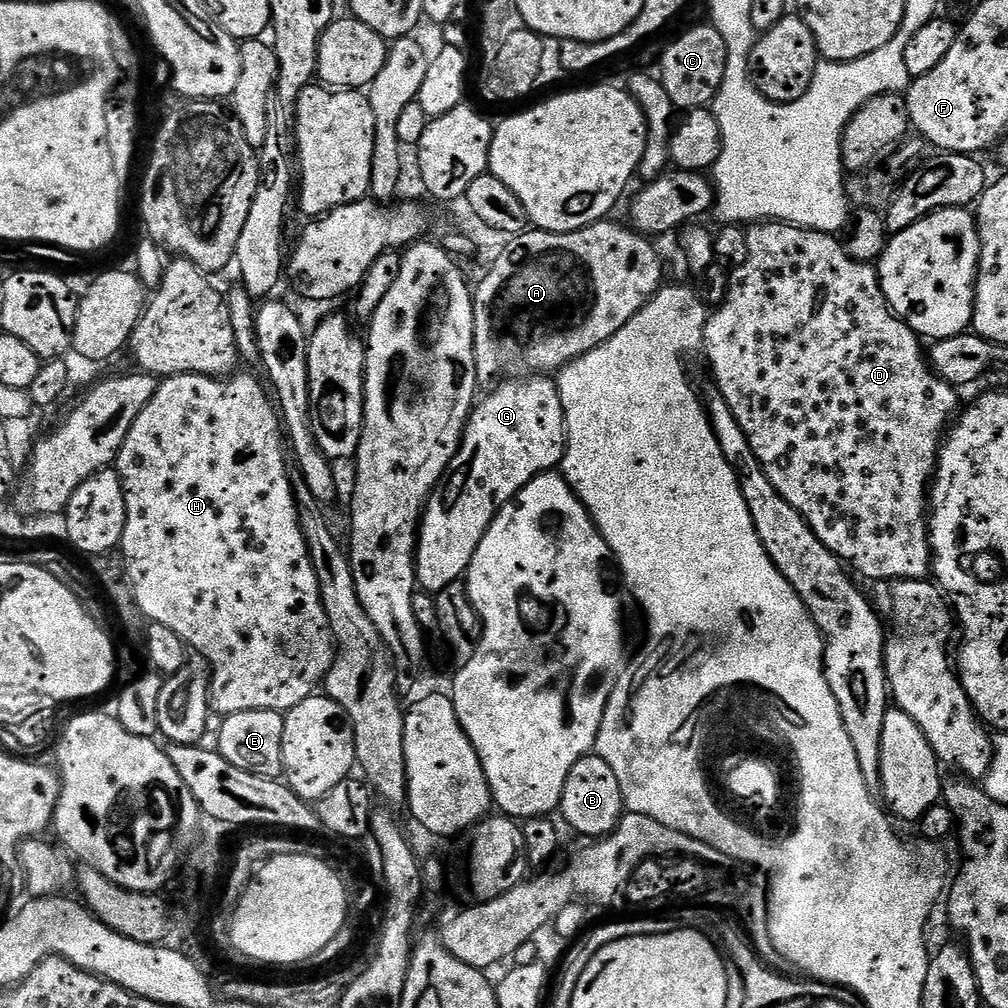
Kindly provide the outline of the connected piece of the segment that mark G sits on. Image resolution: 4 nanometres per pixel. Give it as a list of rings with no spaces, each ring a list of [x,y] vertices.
[[[544,374],[508,378],[497,383],[492,390],[484,401],[481,399],[473,407],[468,425],[464,427],[460,449],[448,463],[443,480],[424,504],[424,515],[420,517],[420,530],[416,537],[416,582],[429,594],[441,592],[446,586],[457,583],[467,573],[486,530],[502,506],[509,504],[518,490],[522,490],[522,486],[530,483],[535,476],[553,471],[564,459],[564,411],[555,379]]]

